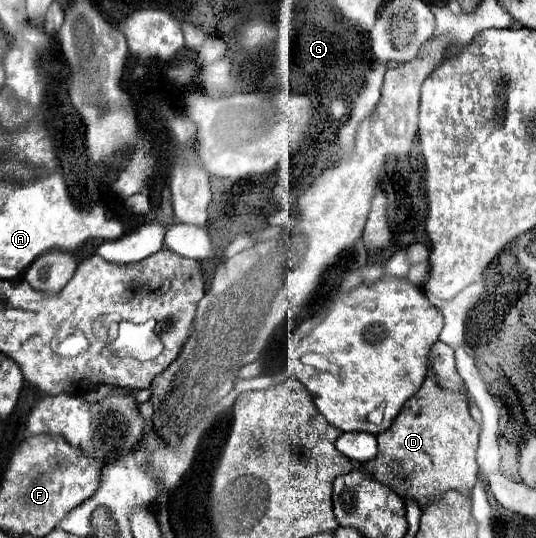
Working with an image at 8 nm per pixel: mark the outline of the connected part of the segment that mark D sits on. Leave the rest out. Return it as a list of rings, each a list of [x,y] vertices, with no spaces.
[[[429,374],[419,392],[403,404],[395,422],[377,434],[377,456],[363,462],[361,470],[389,486],[401,500],[415,500],[423,510],[449,490],[471,494],[477,474],[477,438],[479,426],[469,414],[467,398],[439,388]]]

